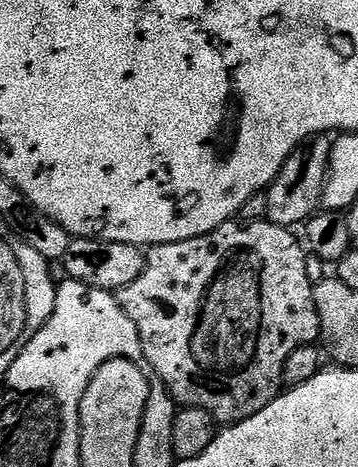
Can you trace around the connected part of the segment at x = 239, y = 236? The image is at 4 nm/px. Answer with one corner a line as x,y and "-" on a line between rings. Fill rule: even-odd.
233,219
198,239
151,246
144,259
142,275
138,275
138,279
134,279
134,283
119,290
120,306
124,308
126,315
130,315
134,327
138,327
138,335
142,339
144,360
150,362
154,371
158,371
160,380
163,381
177,406
206,411
216,422
224,425
233,425
236,421
246,419
250,415
262,411
262,407
269,405
281,392
284,364
286,359
290,359
290,351
303,345
313,344
320,337
320,316
316,310
314,282
310,279
310,275
306,275
306,259
309,254
302,244
301,238
297,234
296,238
294,234
292,229
272,225
266,219
246,223

